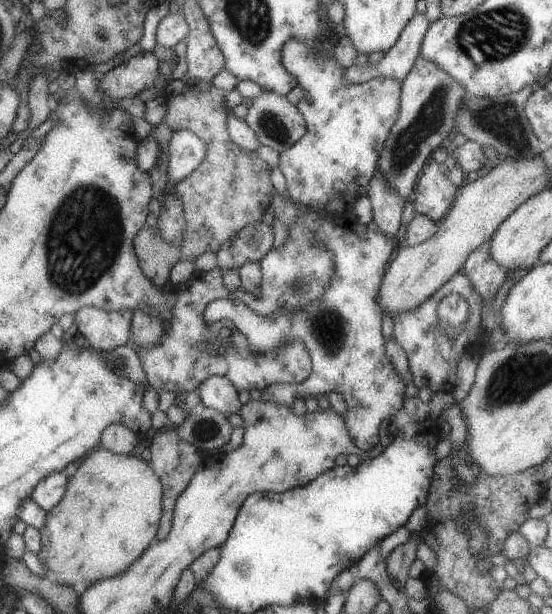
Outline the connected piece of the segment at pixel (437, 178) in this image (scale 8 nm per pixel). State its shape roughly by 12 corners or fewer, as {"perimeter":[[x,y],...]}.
{"perimeter":[[432,158],[418,184],[417,215],[439,224],[457,187],[450,169]]}

